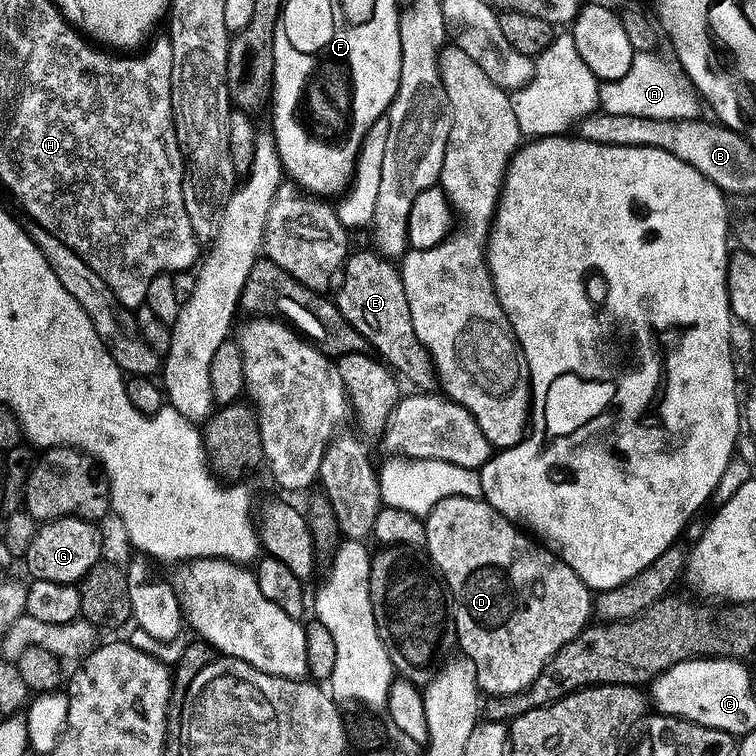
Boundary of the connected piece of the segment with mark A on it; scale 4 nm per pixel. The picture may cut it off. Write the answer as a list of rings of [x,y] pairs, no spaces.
[[[637,52],[634,66],[630,66],[630,74],[626,74],[626,78],[607,81],[601,87],[600,108],[610,115],[629,115],[631,118],[657,122],[696,120],[701,115],[701,97],[691,83],[688,83],[675,67],[673,68],[656,52]]]

